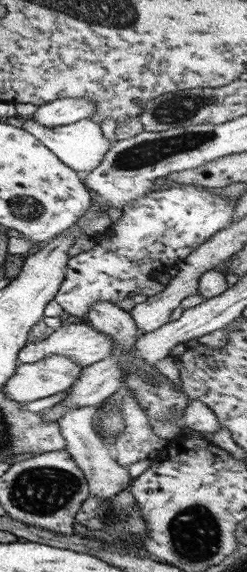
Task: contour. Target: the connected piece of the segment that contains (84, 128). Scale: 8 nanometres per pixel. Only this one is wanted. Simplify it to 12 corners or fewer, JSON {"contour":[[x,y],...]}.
{"contour":[[20,117],[63,164],[81,176],[97,168],[113,146],[100,123],[39,126]]}

